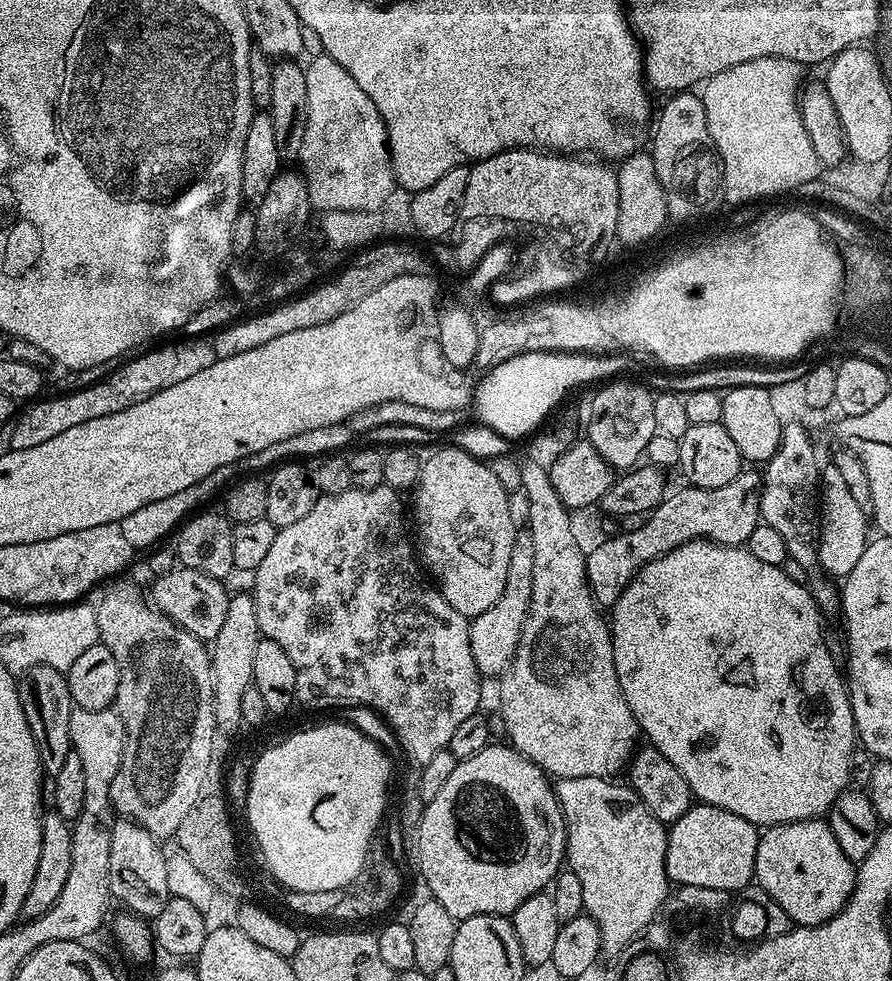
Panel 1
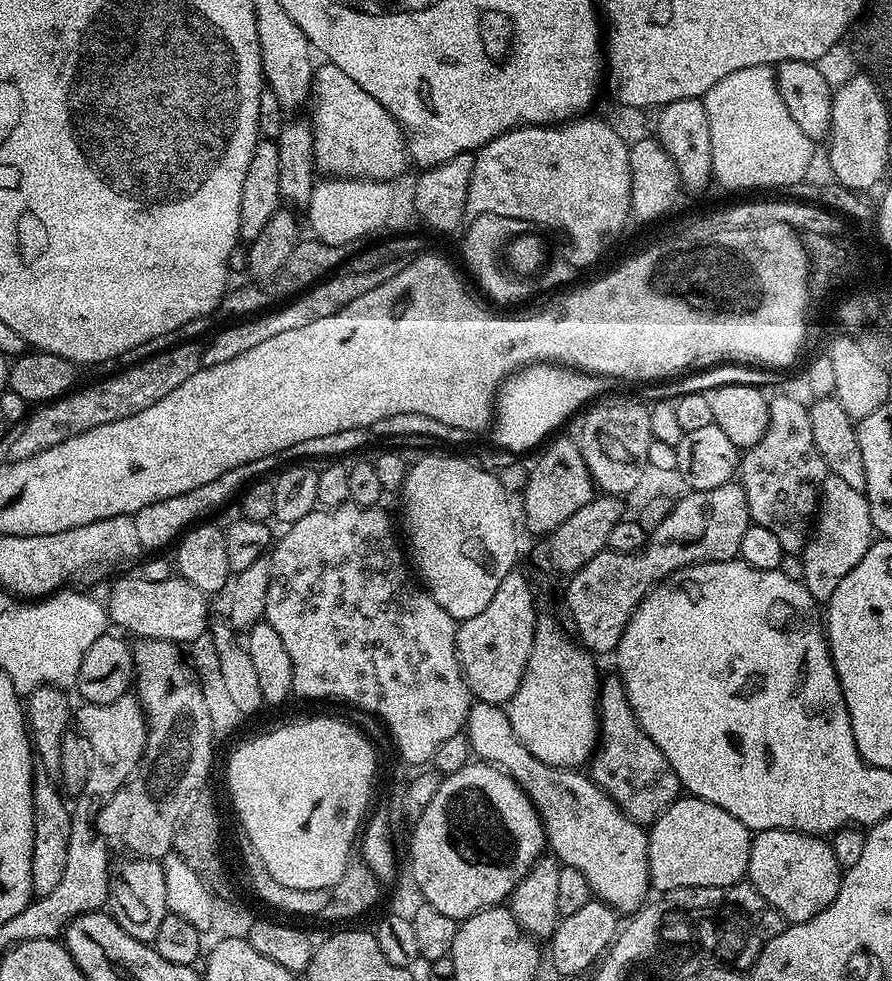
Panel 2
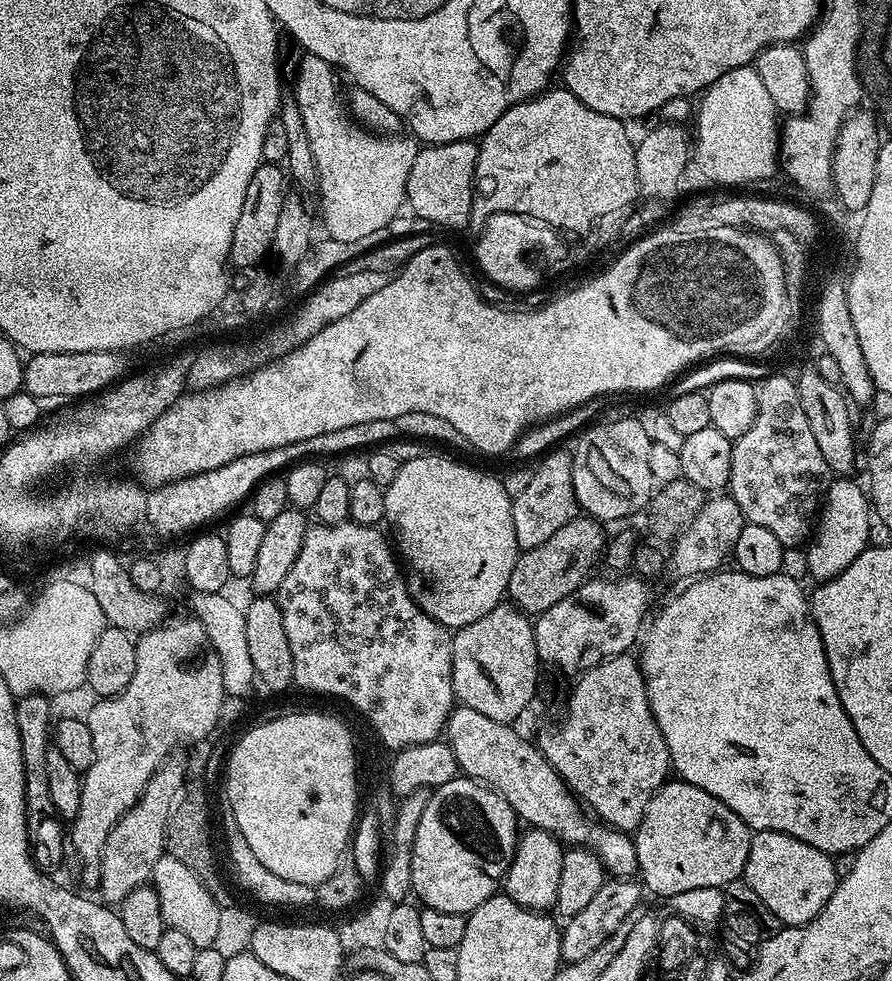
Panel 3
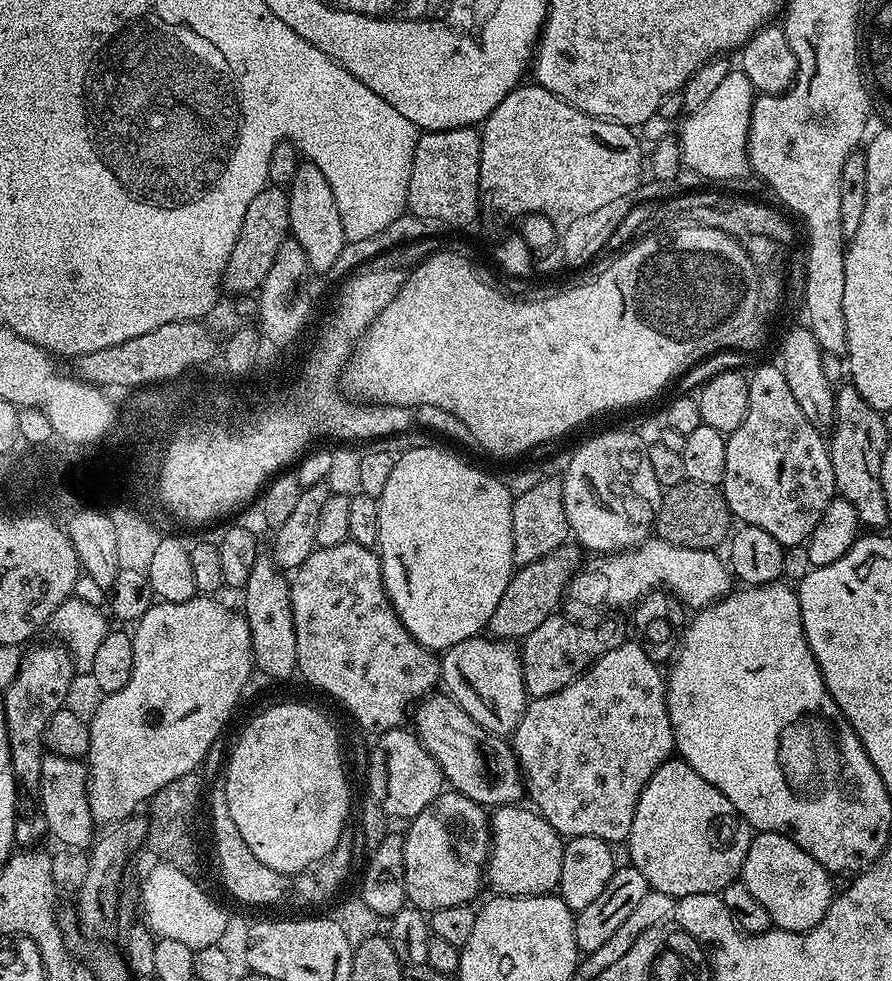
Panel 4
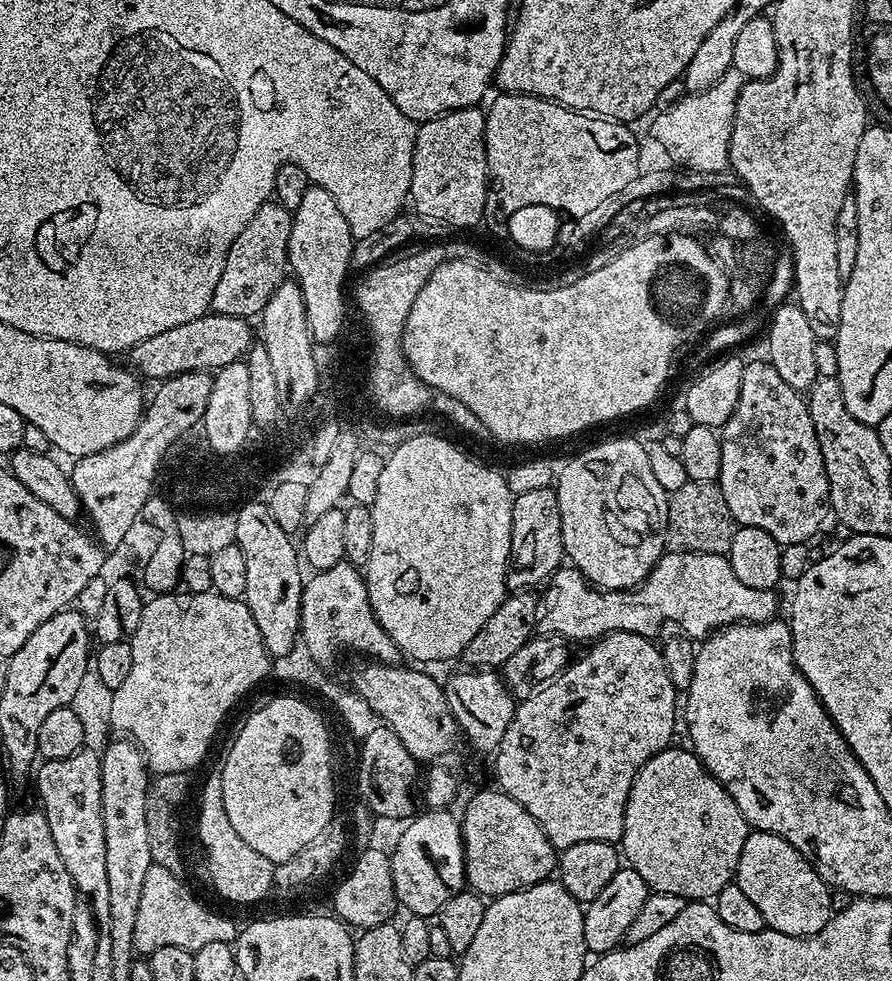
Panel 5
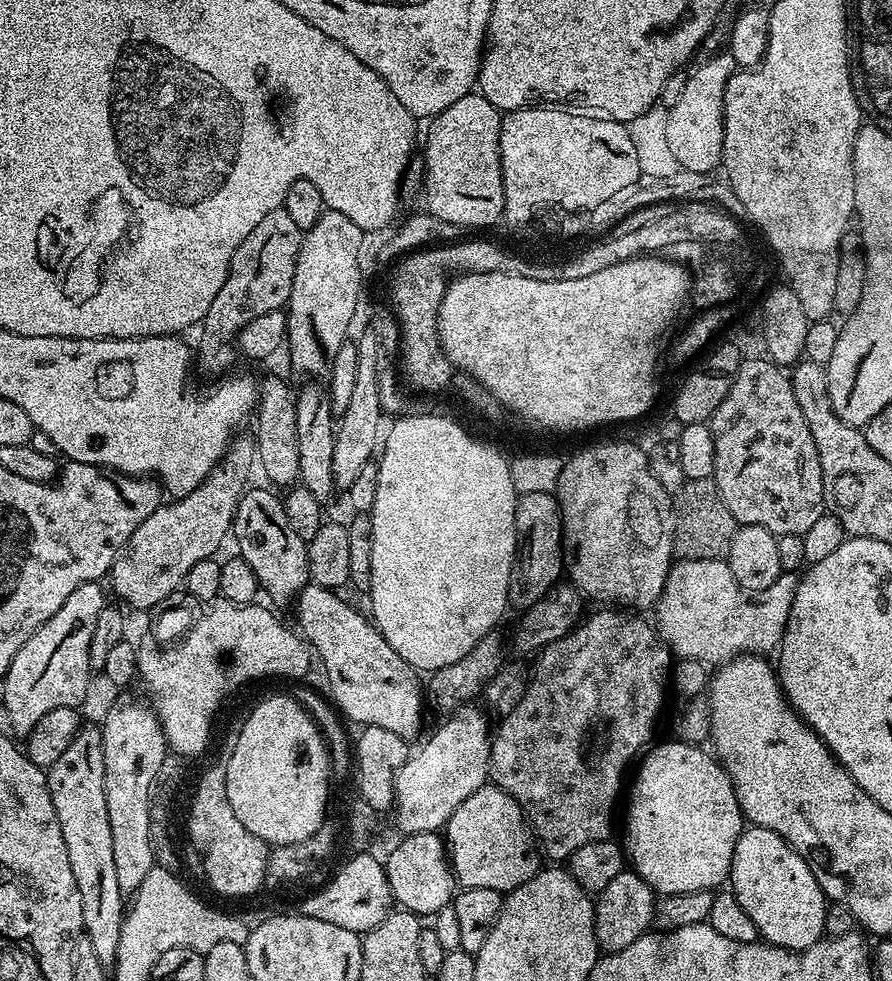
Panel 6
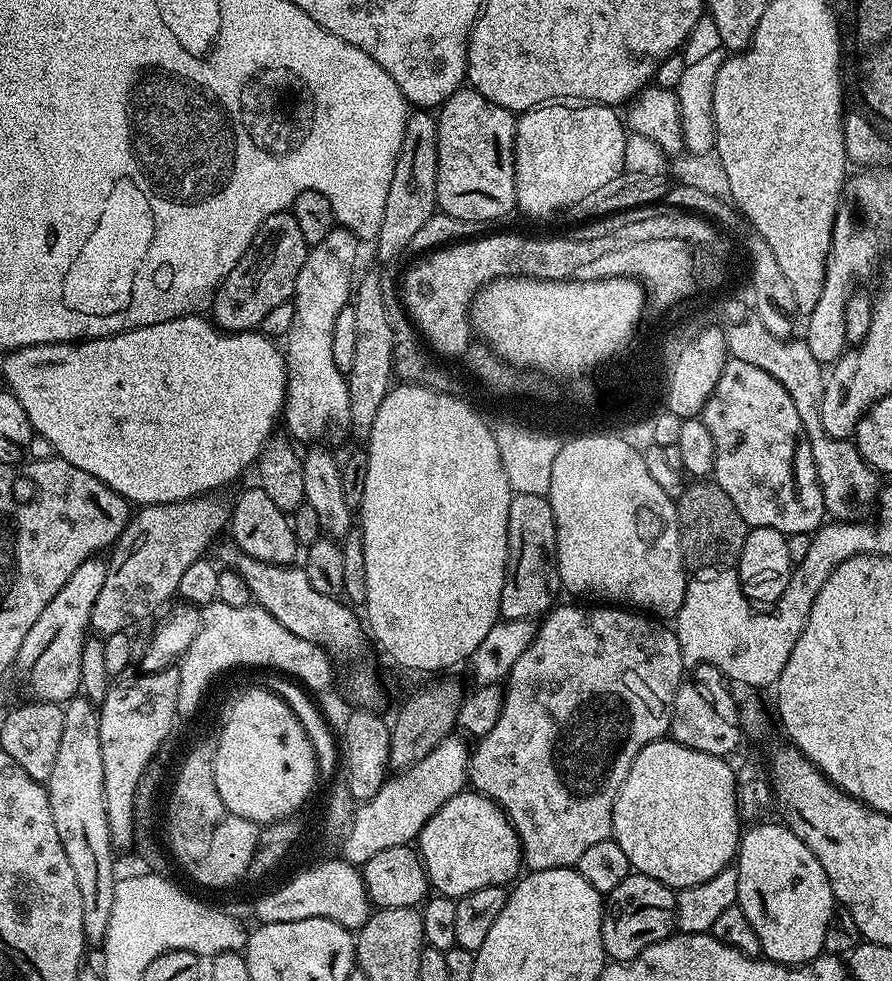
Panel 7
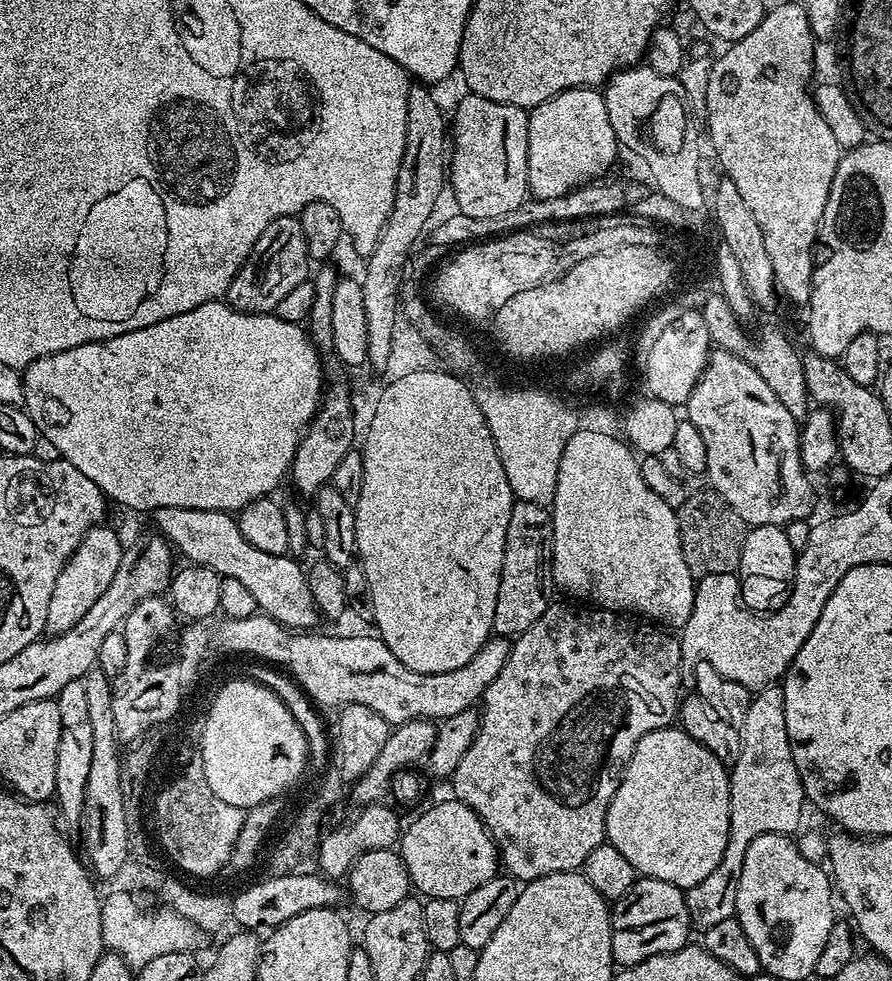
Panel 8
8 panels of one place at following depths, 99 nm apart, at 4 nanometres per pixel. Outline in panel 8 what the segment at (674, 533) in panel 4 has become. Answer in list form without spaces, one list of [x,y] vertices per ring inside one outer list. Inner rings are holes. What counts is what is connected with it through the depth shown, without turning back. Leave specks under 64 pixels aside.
[[[705,488],[702,492],[689,493],[686,502],[677,509],[679,538],[683,550],[683,561],[693,579],[710,574],[735,573],[740,566],[742,548],[748,536],[749,525],[735,513],[717,492]]]

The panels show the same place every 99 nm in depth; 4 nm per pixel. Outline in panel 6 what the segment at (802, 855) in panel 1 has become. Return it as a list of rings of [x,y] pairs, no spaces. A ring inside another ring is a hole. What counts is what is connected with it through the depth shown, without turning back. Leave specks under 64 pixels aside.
[[[755,826],[745,827],[744,832],[738,838],[738,846],[734,850],[734,858],[732,859],[732,871],[730,873],[730,890],[738,898],[738,902],[742,902],[742,910],[746,910],[746,914],[750,914],[750,918],[754,918],[754,926],[758,926],[761,937],[767,943],[778,946],[779,948],[789,948],[795,954],[802,952],[804,949],[814,946],[825,935],[824,923],[826,922],[826,910],[830,903],[827,896],[825,896],[822,886],[818,882],[816,875],[812,873],[812,867],[801,858],[800,853],[788,845],[784,839],[778,834],[774,834],[774,830],[769,828],[757,828]]]

